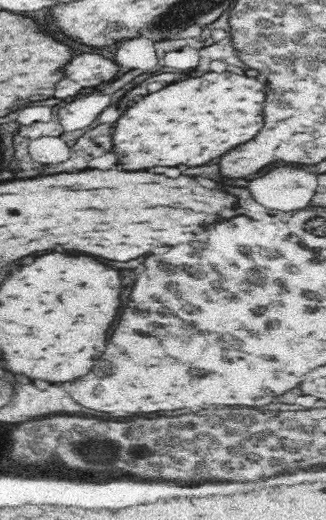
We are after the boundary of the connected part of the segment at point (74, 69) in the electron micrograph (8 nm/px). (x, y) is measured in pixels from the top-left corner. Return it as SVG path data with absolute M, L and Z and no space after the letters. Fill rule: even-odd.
M98 54L76 56L66 66L66 78L78 82L81 88L95 87L102 82L112 82L117 74L117 64Z

